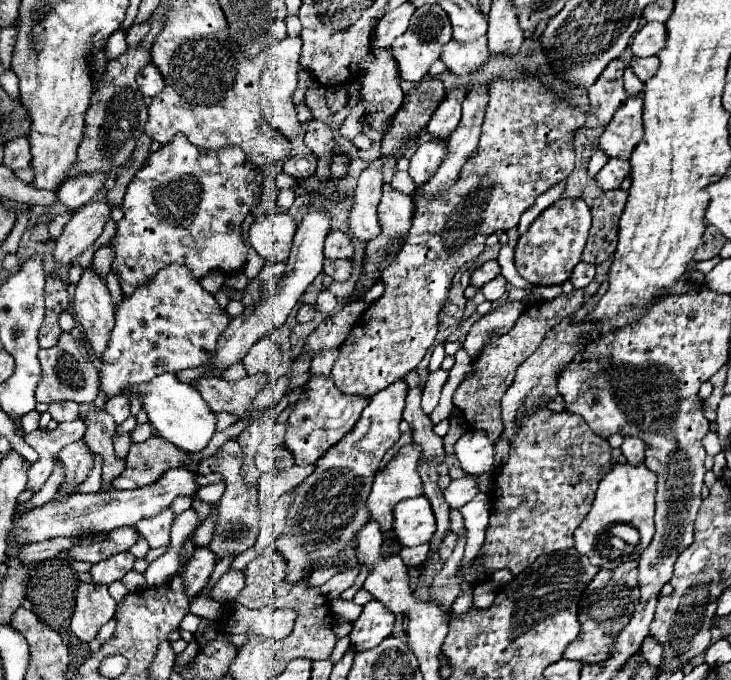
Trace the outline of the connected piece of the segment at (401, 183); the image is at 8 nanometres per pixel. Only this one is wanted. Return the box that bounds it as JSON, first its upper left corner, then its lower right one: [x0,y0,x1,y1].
[391,170,415,194]

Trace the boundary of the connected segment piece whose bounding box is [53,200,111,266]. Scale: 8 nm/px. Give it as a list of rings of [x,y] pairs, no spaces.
[[[101,200],[101,202],[89,202],[81,210],[73,212],[73,216],[67,222],[67,226],[63,228],[61,236],[55,238],[55,250],[53,250],[55,266],[71,266],[75,262],[75,258],[79,254],[83,254],[99,238],[99,234],[103,232],[103,226],[109,220],[109,216],[111,216],[111,208],[107,206],[105,200]]]

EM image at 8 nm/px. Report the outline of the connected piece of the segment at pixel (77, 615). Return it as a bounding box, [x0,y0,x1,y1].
[71,582,117,642]

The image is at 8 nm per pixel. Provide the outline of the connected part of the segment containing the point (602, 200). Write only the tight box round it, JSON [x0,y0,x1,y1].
[581,190,627,264]

